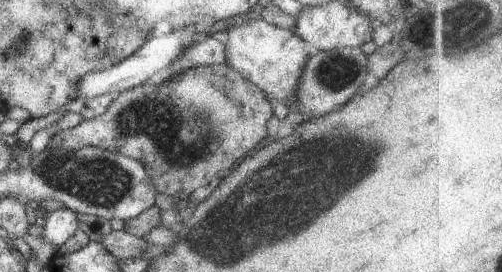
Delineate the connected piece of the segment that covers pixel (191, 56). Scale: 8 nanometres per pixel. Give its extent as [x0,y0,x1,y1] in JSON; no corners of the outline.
[171,32,226,74]

